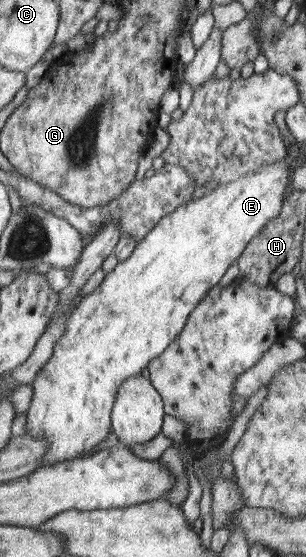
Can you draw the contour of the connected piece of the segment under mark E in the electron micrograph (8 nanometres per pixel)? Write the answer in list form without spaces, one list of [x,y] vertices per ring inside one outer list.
[[[282,159],[268,163],[250,175],[218,185],[201,198],[188,201],[162,218],[151,233],[138,242],[132,254],[105,275],[96,290],[80,299],[68,317],[66,329],[56,341],[52,355],[31,384],[34,393],[26,411],[26,435],[47,443],[40,465],[56,465],[76,459],[90,453],[108,438],[119,386],[128,378],[139,376],[183,332],[199,302],[218,285],[226,270],[237,262],[260,230],[280,214],[288,184],[290,166]]]

